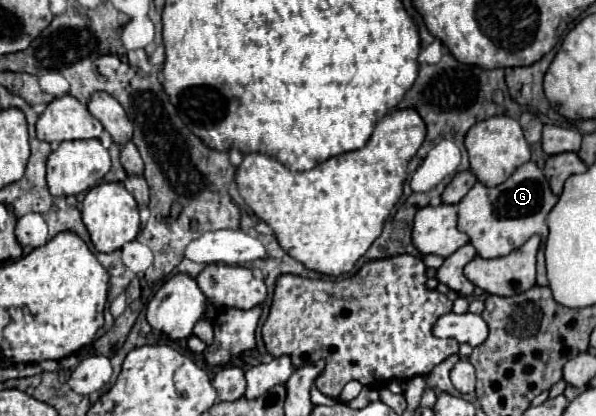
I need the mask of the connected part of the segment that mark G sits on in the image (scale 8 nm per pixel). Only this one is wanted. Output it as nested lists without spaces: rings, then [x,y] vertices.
[[[536,162],[522,164],[506,182],[490,188],[482,182],[458,202],[458,230],[470,236],[470,244],[476,248],[480,258],[492,260],[510,254],[520,248],[534,234],[548,234],[546,216],[558,202],[558,196],[552,194],[550,184],[544,172]]]

